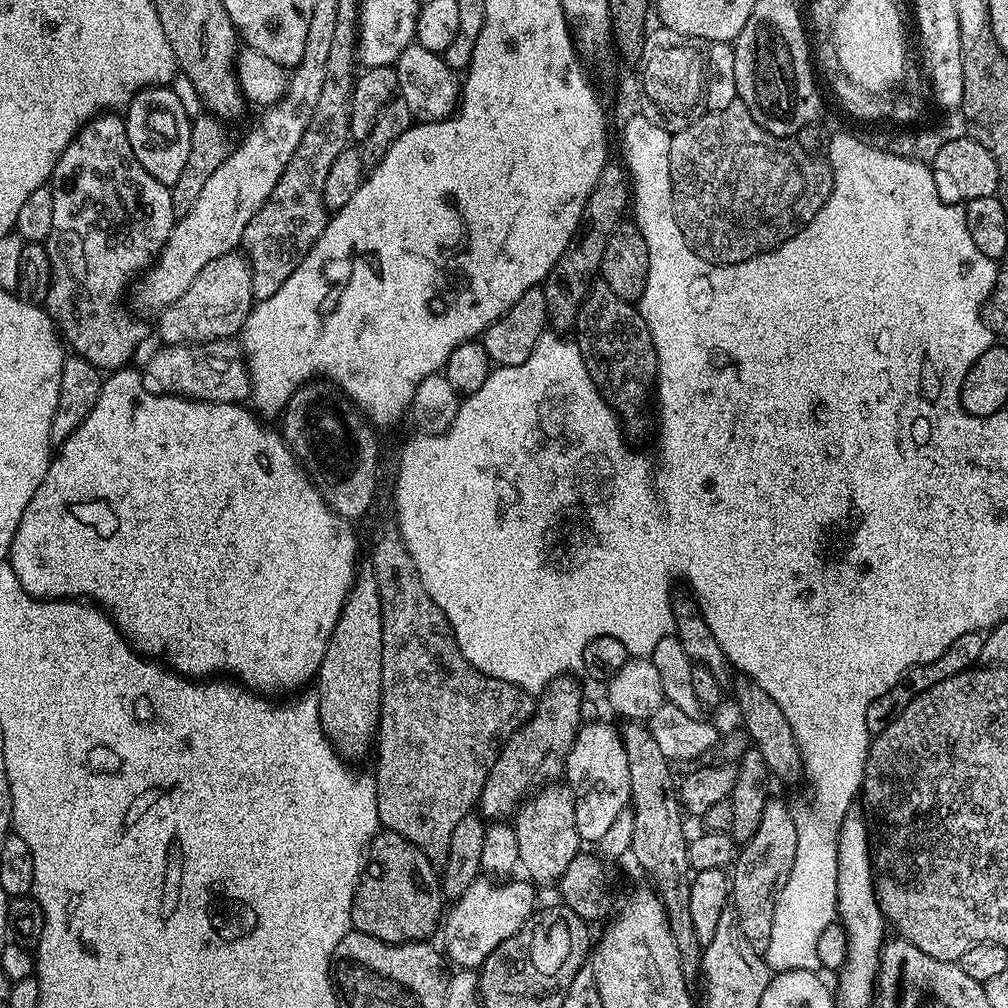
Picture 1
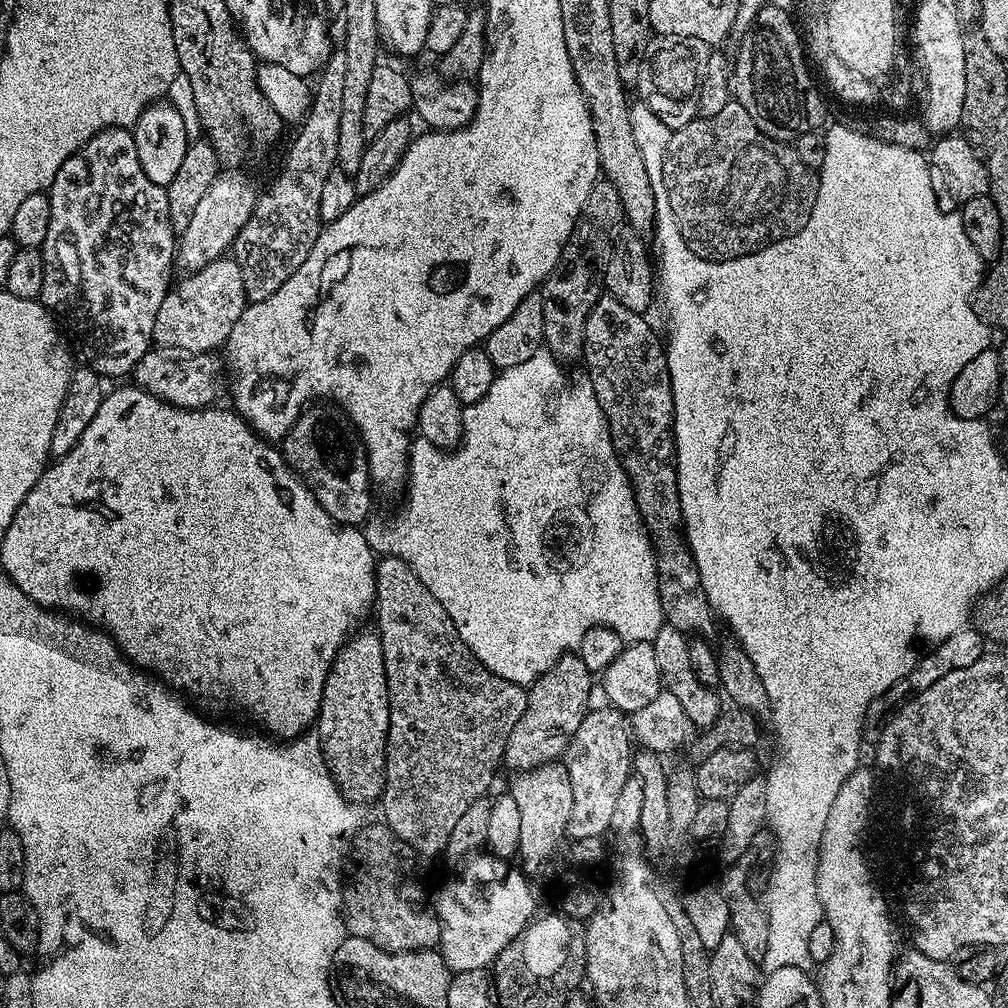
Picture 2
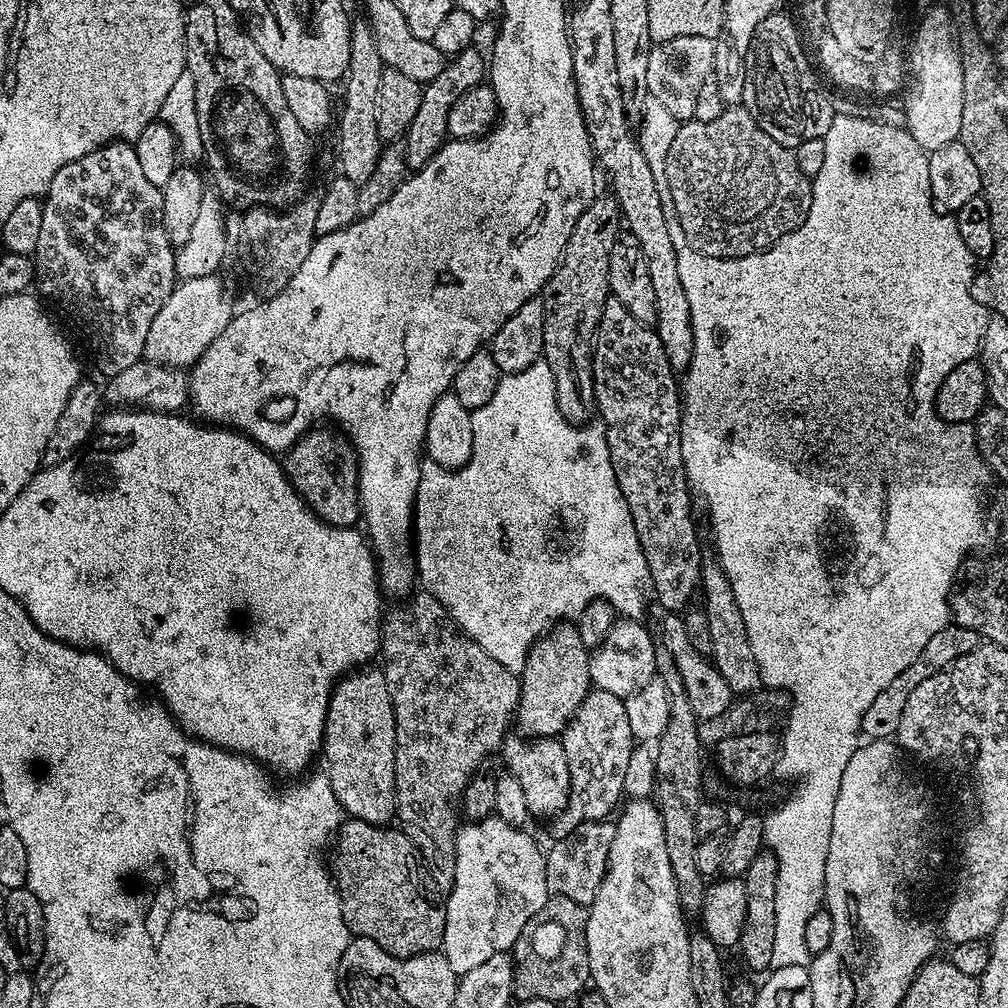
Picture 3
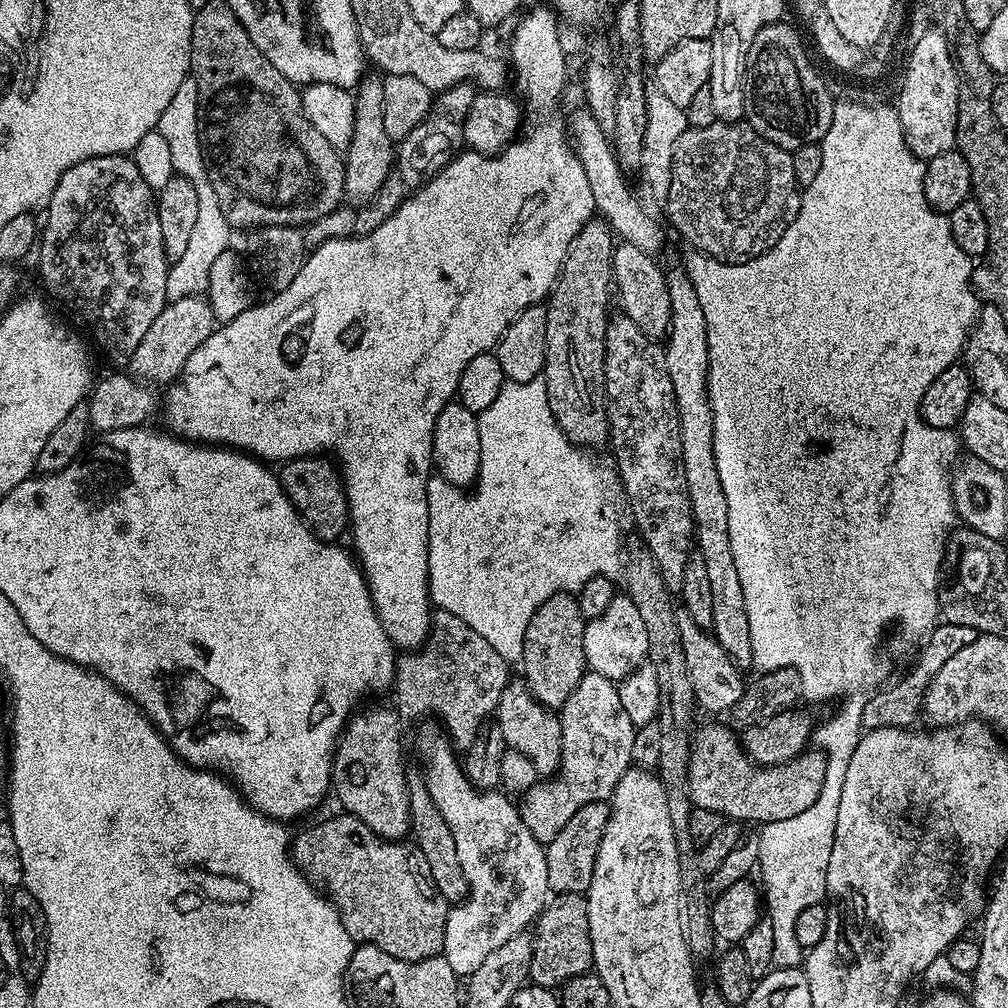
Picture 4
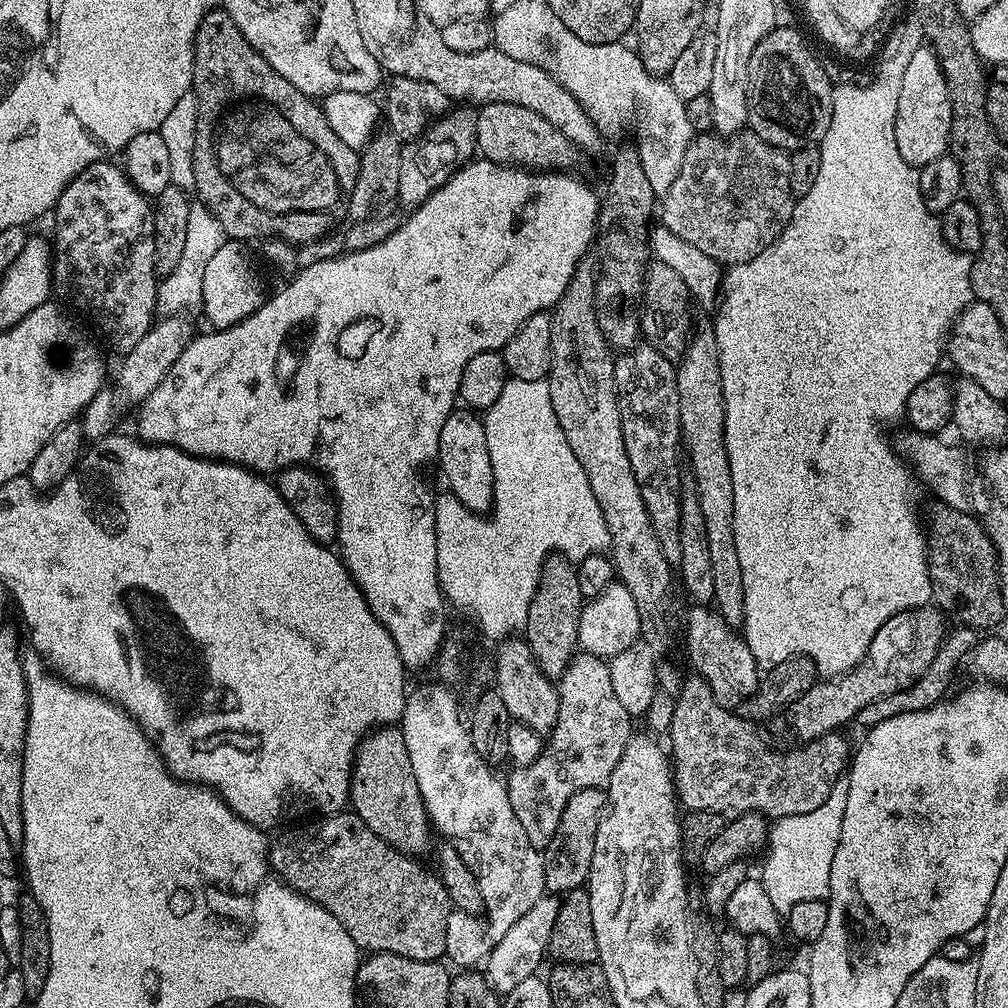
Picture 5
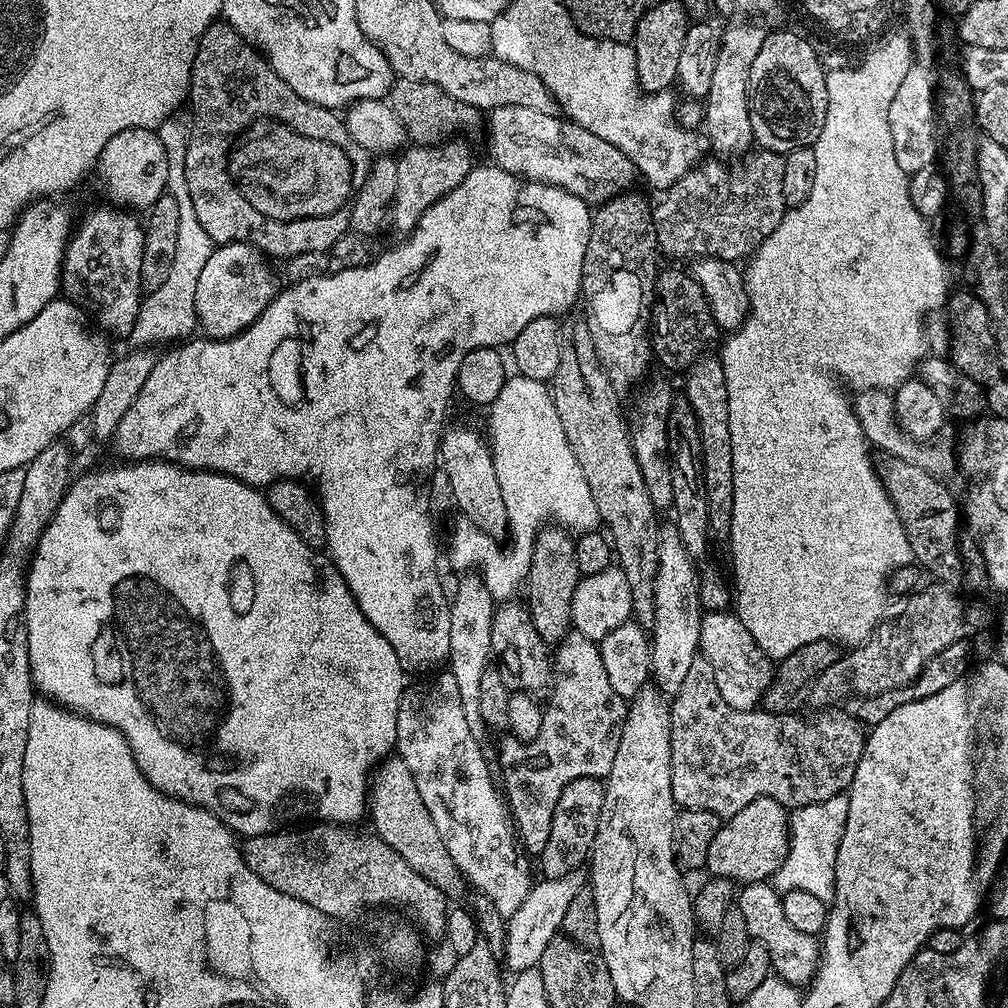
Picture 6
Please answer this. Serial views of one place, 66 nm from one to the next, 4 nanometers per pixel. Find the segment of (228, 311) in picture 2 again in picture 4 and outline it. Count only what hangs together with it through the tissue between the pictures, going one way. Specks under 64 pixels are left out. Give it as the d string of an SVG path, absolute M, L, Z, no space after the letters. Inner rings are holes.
M203 295L169 300L164 305L162 314L154 318L150 330L146 330L142 342L138 342L138 350L134 350L130 361L130 367L133 368L131 371L141 381L151 382L153 385L171 384L179 377L182 366L186 366L186 358L190 358L190 354L194 354L194 350L198 350L198 346L202 346L202 342L210 338L212 329L217 327L217 324L212 308Z

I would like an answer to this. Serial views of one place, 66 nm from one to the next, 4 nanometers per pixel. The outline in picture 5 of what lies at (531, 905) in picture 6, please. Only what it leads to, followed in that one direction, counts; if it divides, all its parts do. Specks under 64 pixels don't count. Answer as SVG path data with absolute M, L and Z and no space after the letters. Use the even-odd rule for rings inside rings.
M545 894L502 934L502 938L492 947L492 952L486 957L486 977L491 984L493 991L499 994L505 994L513 990L514 986L519 985L525 978L537 975L541 970L540 963L543 962L544 956L549 955L548 943L550 934L554 930L554 918L558 918L560 909L560 900L555 895Z

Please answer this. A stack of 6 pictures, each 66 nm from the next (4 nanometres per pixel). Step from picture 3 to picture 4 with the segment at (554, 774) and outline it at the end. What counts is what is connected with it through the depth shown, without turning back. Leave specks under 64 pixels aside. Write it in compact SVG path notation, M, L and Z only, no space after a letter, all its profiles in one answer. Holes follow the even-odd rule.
M510 682L506 690L502 690L502 698L496 707L494 720L505 745L524 755L536 767L541 777L551 777L559 769L562 754L562 726L559 715L535 700L526 683Z

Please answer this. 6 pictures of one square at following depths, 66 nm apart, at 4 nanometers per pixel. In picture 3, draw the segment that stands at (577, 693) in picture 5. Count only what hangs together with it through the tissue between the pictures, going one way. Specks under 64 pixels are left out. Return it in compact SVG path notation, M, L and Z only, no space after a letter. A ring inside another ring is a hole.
M589 691L588 697L584 699L582 706L578 706L564 729L562 743L566 750L566 762L570 762L572 789L568 795L567 806L551 821L557 837L570 834L580 823L587 820L611 817L625 795L624 783L634 747L634 737L630 722L626 718L624 700L609 692Z

